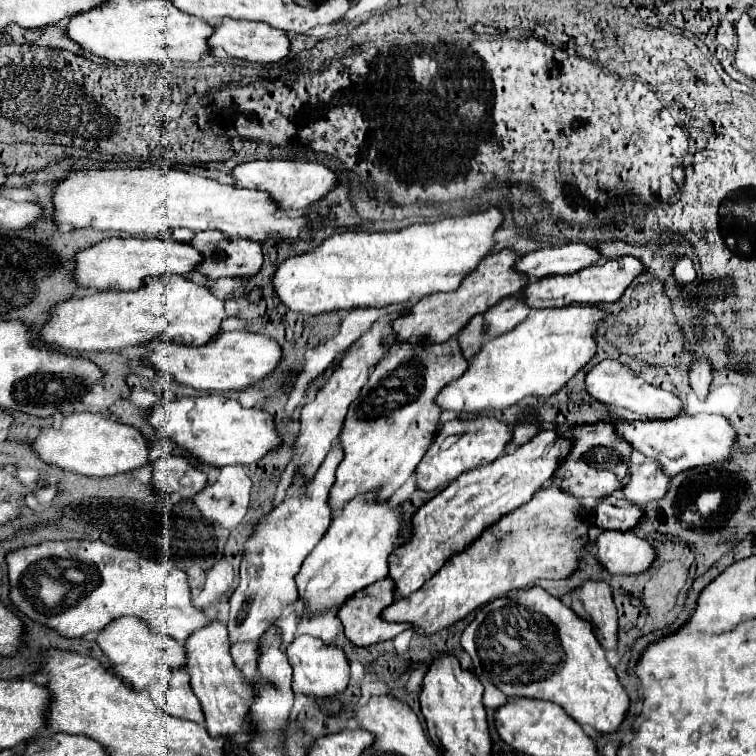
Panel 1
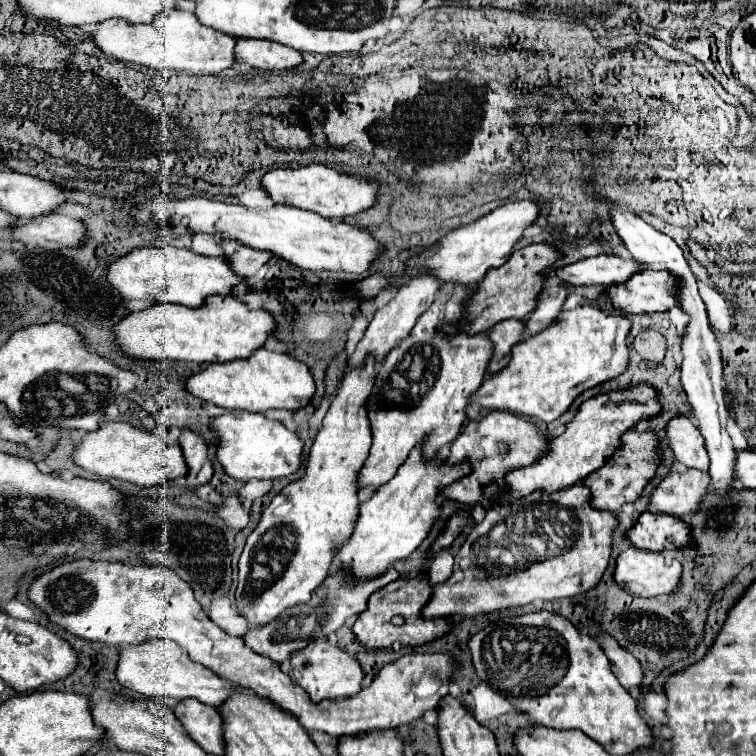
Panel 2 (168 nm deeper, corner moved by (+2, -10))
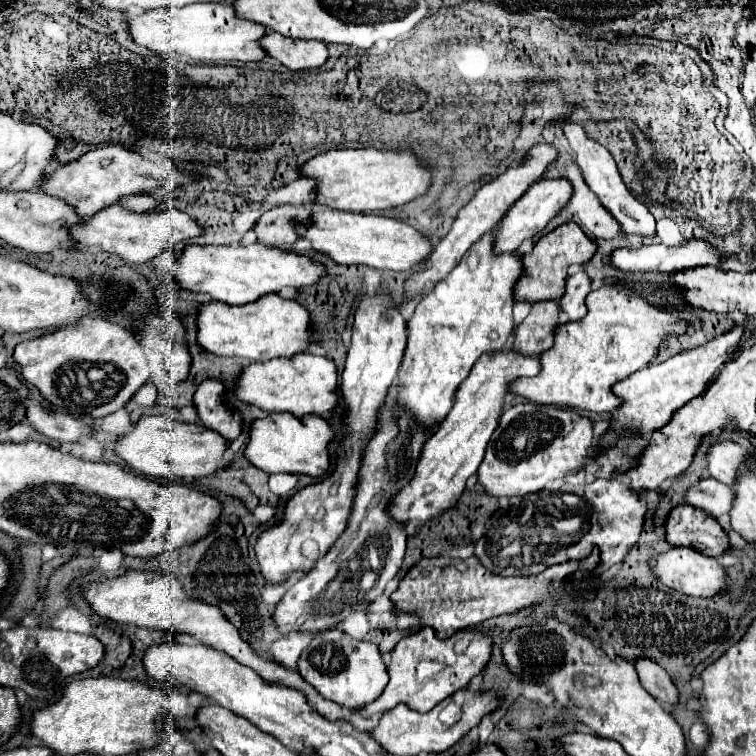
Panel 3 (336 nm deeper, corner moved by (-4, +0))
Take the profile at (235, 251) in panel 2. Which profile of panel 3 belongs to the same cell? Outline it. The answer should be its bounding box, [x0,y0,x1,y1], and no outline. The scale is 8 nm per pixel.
[253,204,313,250]

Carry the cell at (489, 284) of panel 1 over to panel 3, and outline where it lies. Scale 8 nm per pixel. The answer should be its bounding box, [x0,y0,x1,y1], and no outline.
[515,222,597,302]

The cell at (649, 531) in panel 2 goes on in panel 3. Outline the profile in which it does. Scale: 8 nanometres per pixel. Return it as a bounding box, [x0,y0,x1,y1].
[665,504,731,556]

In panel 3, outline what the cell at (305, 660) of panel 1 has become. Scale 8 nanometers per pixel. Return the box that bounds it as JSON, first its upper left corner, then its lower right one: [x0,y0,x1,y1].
[299,630,389,710]

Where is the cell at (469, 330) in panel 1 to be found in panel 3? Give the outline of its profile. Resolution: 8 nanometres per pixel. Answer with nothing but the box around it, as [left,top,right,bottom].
[513,300,561,354]

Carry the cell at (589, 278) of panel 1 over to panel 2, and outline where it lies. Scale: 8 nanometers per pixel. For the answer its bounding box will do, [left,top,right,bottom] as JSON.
[605,270,675,314]

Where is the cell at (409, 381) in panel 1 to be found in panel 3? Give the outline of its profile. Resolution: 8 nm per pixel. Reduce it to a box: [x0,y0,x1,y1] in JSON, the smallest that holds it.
[395,232,523,426]

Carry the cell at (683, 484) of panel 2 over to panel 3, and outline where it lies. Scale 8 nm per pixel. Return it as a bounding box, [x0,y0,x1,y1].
[685,478,735,516]

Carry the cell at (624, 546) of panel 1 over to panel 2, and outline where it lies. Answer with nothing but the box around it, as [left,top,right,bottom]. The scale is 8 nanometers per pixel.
[613,546,681,596]

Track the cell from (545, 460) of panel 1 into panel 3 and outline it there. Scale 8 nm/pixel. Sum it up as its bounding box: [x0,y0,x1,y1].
[611,324,745,434]

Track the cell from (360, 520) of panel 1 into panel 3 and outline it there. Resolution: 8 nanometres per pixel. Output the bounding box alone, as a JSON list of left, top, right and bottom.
[389,350,541,524]

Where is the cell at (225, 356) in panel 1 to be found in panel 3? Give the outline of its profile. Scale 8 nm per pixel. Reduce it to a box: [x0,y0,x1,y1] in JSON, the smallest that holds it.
[235,354,339,418]

